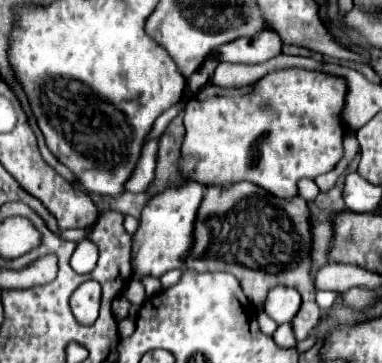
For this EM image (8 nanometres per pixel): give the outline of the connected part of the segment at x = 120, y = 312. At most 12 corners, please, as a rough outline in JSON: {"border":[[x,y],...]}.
{"border":[[124,295],[112,302],[118,321],[128,316],[131,304]]}

